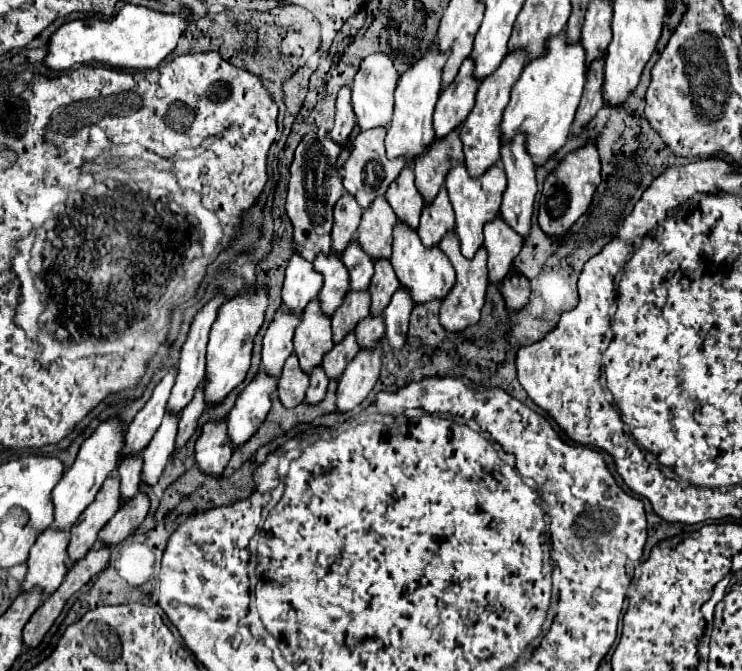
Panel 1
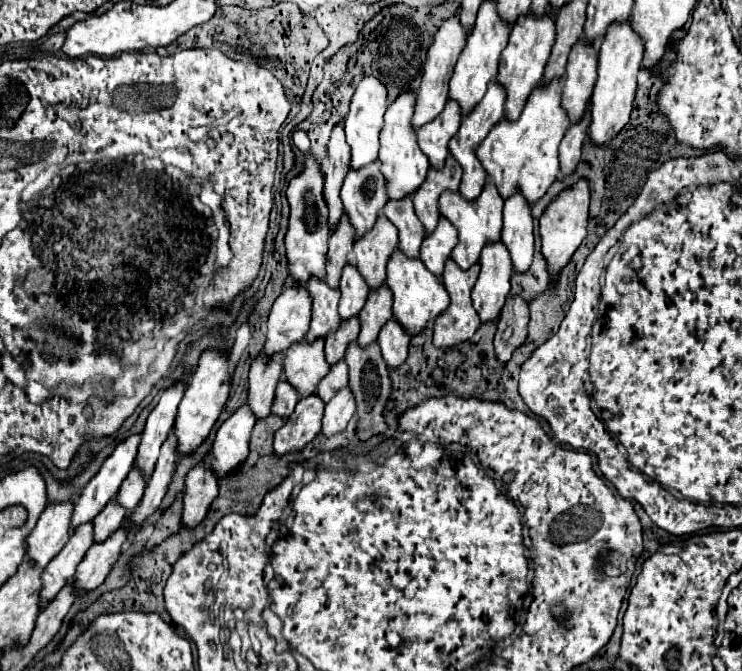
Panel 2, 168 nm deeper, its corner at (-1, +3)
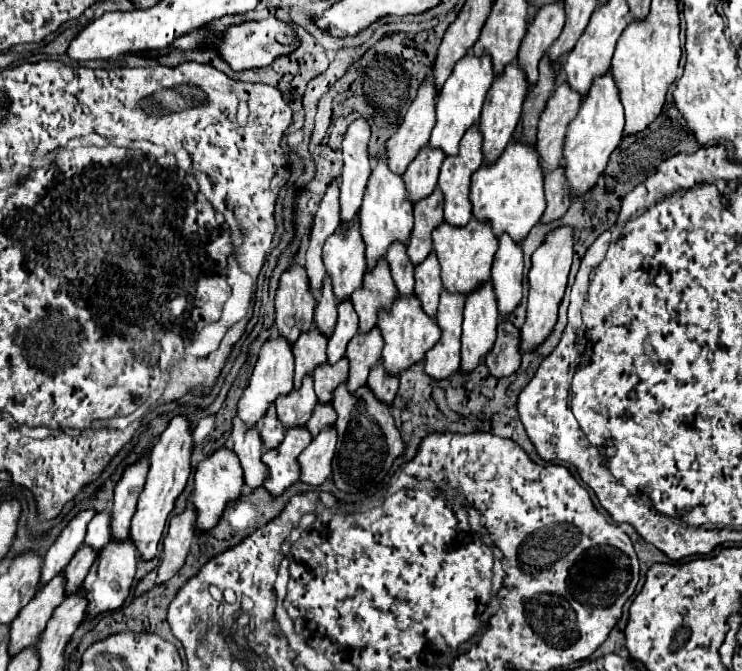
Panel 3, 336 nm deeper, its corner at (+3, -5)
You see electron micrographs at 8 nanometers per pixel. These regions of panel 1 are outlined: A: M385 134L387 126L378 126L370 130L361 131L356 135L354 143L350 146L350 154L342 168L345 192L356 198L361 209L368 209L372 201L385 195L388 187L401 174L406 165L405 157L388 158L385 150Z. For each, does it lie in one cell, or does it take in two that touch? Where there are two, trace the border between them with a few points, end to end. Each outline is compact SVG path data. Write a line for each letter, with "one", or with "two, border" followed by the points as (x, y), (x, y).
A: one

